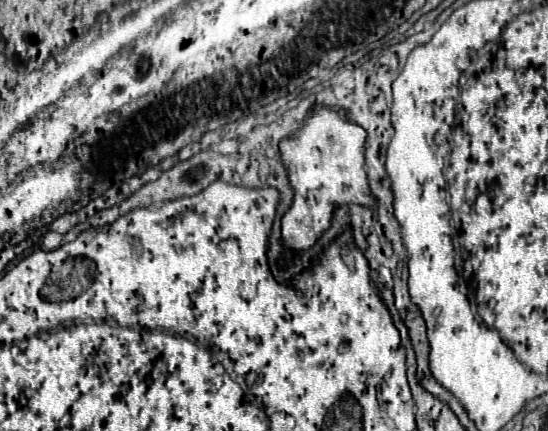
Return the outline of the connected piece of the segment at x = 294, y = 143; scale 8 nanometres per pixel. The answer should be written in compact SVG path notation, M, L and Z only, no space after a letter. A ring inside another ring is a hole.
M314 106L310 118L306 120L302 132L296 138L286 138L280 144L282 164L288 168L288 178L294 188L294 202L290 210L282 218L282 238L288 250L306 250L310 248L318 236L330 226L334 204L370 204L370 196L366 196L366 170L364 170L364 148L366 130L346 120L344 112L328 110L322 106Z

